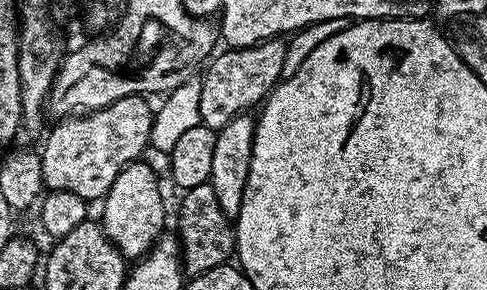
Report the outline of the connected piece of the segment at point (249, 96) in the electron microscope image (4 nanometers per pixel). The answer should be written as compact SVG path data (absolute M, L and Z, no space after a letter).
M281 39L261 41L246 49L226 48L209 65L209 70L201 77L202 90L199 94L200 124L210 131L227 127L231 119L240 113L256 110L272 93L277 82L282 80L283 59L286 42Z

